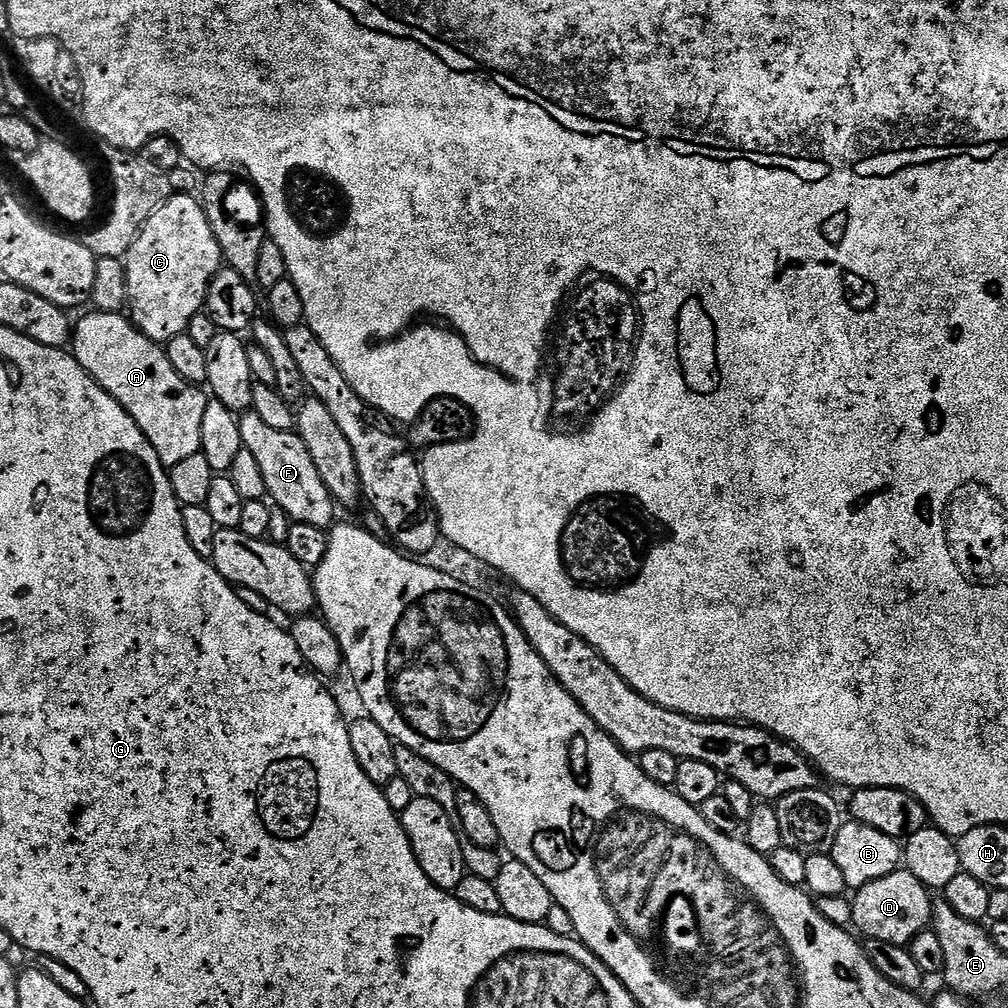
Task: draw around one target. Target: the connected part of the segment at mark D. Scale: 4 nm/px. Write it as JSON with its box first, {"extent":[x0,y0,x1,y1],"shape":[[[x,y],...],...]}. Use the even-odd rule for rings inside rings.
{"extent":[851,866,933,946],"shape":[[[901,866],[886,874],[886,878],[874,878],[874,882],[866,882],[866,886],[855,889],[851,897],[851,927],[861,937],[869,940],[907,946],[919,932],[925,931],[931,925],[933,899],[933,893],[928,887],[918,882],[914,874]]]}

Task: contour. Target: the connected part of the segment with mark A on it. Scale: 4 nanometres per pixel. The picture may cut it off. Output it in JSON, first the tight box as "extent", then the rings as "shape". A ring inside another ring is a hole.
{"extent":[70,310,209,469],"shape":[[[95,310],[89,313],[74,324],[70,351],[76,361],[138,422],[138,430],[146,434],[165,469],[178,466],[178,462],[199,452],[202,414],[206,414],[209,402],[205,389],[186,382],[170,366],[167,351],[142,334],[127,315]]]}

